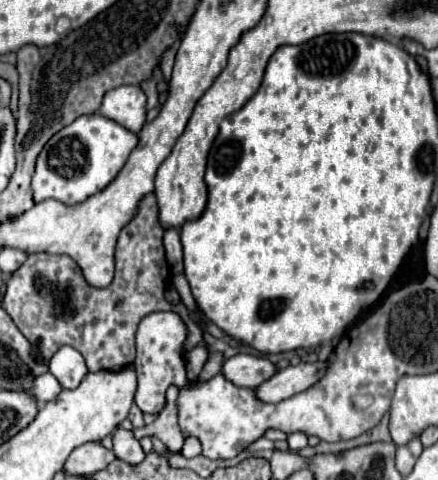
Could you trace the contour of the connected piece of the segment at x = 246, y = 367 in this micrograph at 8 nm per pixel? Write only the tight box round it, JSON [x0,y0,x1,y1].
[221,355,275,389]

